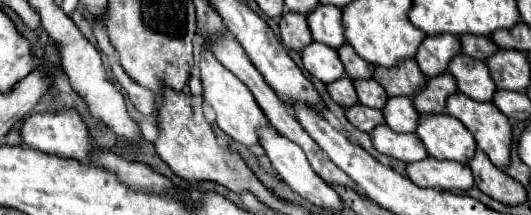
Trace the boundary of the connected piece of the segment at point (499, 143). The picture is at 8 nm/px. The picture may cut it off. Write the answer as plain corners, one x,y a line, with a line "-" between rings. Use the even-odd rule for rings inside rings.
452,94
448,96
446,110
472,132
478,148
486,152
494,166
502,170
508,166
512,130
508,118
498,112
492,102
478,102
464,94

